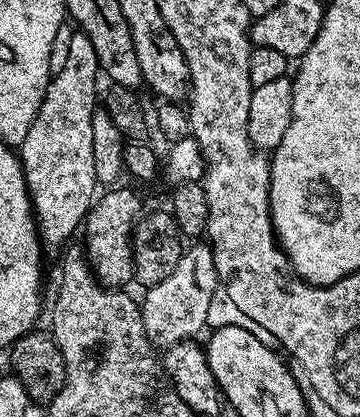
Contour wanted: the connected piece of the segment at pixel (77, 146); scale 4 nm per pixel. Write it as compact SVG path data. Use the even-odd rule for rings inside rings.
M73 32L70 36L70 45L67 50L66 64L61 66L60 70L55 71L55 73L51 75L48 83L48 90L44 94L44 99L38 108L36 118L32 121L30 128L26 132L26 140L18 148L18 157L20 165L24 168L24 179L28 185L28 197L32 199L32 212L36 220L38 233L47 245L49 242L52 246L61 245L60 247L63 247L65 243L69 241L67 238L70 237L75 230L77 233L77 231L81 229L82 223L87 219L88 211L92 209L92 203L98 194L98 181L95 176L94 168L94 128L92 127L92 115L95 114L98 109L98 96L96 100L96 74L98 78L100 73L100 61L94 52L94 44L90 44L90 36L86 36L83 32Z

